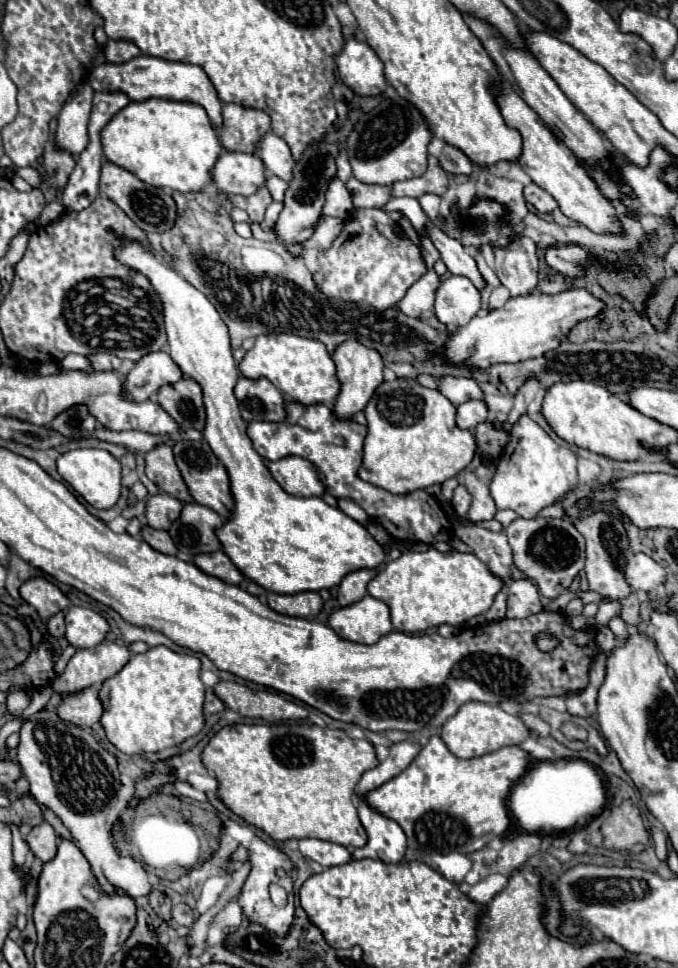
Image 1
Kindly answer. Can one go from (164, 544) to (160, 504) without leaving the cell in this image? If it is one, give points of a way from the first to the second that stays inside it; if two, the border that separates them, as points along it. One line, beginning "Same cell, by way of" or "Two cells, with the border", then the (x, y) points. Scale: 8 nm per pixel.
Two cells, with the border (145, 523), (148, 526), (151, 526), (152, 528), (168, 531)

